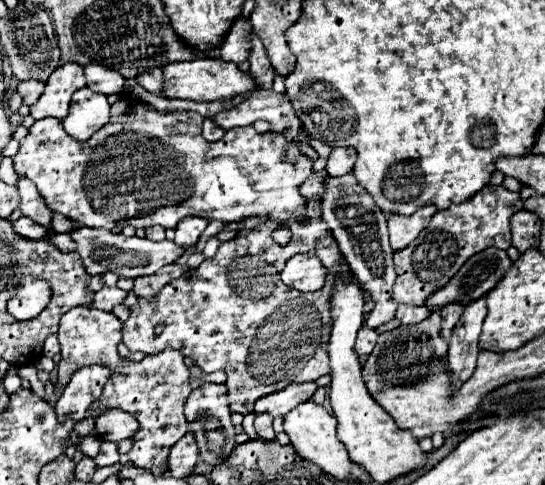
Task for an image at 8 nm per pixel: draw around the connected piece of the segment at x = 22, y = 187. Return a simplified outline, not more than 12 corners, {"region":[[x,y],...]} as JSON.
{"region":[[19,176],[19,210],[41,226],[51,226],[51,210],[35,184]]}

